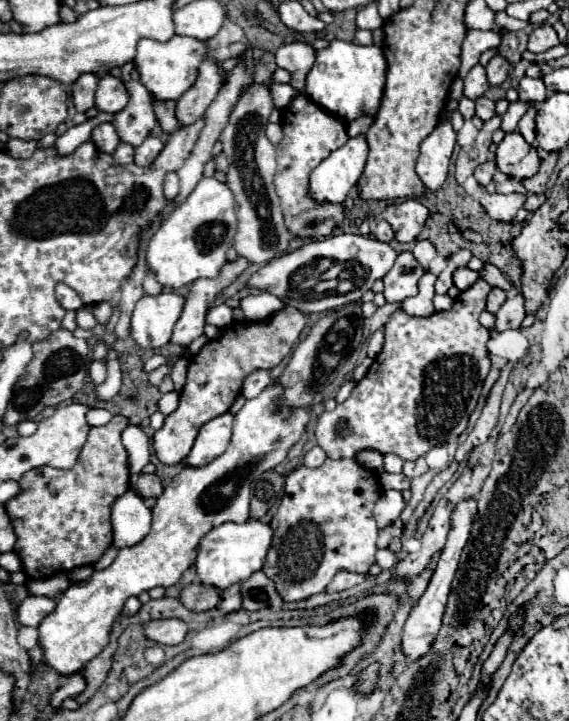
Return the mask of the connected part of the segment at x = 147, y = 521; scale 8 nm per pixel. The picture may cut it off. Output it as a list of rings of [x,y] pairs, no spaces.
[[[131,489],[111,507],[113,545],[117,549],[137,545],[151,529],[151,509]]]

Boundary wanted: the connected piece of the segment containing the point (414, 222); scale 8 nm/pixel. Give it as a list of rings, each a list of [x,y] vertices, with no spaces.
[[[407,199],[401,205],[389,205],[385,211],[385,221],[389,221],[395,231],[395,239],[401,243],[415,241],[425,225],[425,219],[425,205],[421,205],[417,199]]]

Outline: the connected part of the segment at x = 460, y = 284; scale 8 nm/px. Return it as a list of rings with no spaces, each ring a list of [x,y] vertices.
[[[461,267],[461,269],[457,269],[457,271],[453,273],[453,283],[455,283],[455,287],[461,289],[461,291],[469,289],[477,279],[479,279],[479,273],[475,273],[475,271],[467,269],[467,267]]]

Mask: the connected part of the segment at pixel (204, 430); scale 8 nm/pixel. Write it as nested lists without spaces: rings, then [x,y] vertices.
[[[225,413],[209,423],[205,423],[199,429],[199,435],[195,439],[195,445],[191,453],[185,459],[185,465],[189,467],[203,467],[217,459],[219,455],[225,453],[229,439],[231,439],[231,425],[233,425],[233,415]]]

